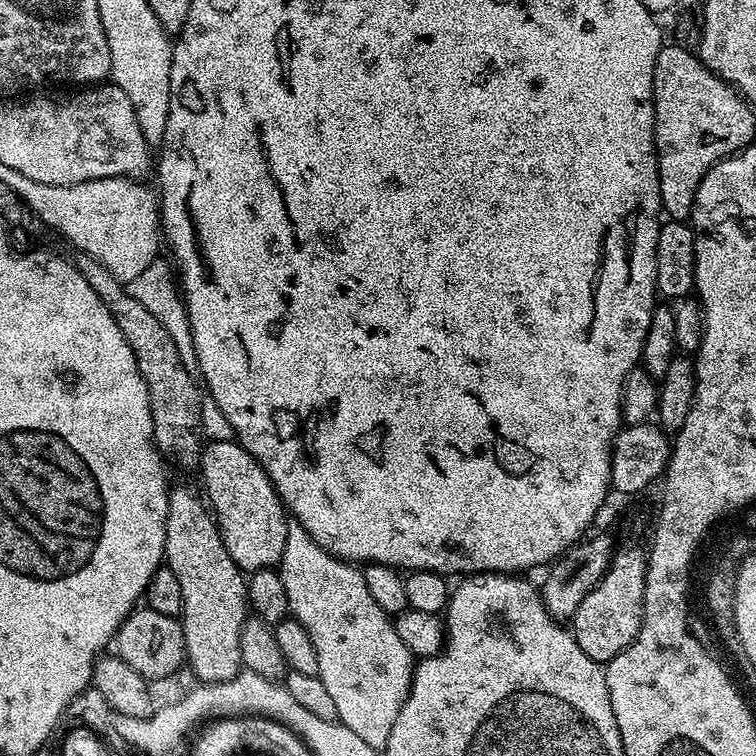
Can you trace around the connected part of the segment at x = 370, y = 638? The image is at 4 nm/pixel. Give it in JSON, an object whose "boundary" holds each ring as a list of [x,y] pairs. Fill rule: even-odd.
{"boundary":[[[289,519],[288,541],[278,565],[286,586],[288,611],[310,634],[318,654],[318,676],[334,701],[336,720],[349,727],[369,746],[383,749],[398,710],[412,685],[414,657],[398,638],[391,615],[374,602],[363,571],[357,565],[330,554],[296,519]]]}

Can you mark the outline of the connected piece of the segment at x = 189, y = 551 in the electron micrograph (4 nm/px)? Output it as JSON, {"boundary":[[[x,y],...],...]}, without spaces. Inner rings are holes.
{"boundary":[[[176,483],[168,489],[164,560],[166,567],[174,570],[174,575],[182,585],[187,667],[192,667],[197,681],[217,684],[234,678],[242,671],[242,626],[250,615],[248,582],[234,558],[230,558],[220,537],[216,517],[210,511],[205,497],[197,492]]]}

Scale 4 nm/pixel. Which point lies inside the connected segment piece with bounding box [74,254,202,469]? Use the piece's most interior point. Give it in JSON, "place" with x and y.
{"place":[176,401]}

